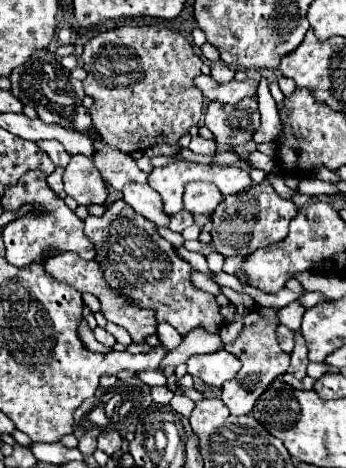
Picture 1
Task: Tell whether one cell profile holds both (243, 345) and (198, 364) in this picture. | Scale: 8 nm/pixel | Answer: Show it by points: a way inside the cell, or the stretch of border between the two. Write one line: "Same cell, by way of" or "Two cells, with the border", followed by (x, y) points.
Two cells, with the border (221, 388), (223, 383), (235, 379), (242, 367), (240, 359), (236, 358), (235, 354), (229, 353), (224, 347)

